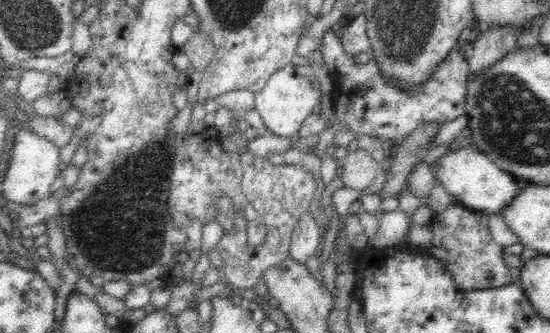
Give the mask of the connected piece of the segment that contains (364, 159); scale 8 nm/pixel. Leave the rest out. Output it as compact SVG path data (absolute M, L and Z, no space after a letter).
M364 150L348 151L339 174L343 185L363 193L372 185L378 173L378 161Z

